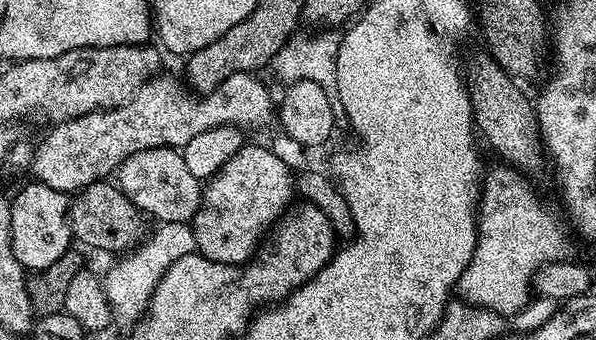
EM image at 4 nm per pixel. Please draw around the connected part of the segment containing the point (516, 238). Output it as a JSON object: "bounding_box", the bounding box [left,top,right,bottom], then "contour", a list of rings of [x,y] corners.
{"bounding_box":[455,167,565,314],"contour":[[[513,167],[493,169],[484,174],[477,202],[477,242],[475,251],[467,263],[461,278],[457,280],[455,293],[468,305],[489,309],[497,314],[517,313],[529,301],[529,293],[534,288],[534,277],[545,264],[562,260],[565,249],[565,233],[549,209],[541,206],[533,189],[520,177]]]}

